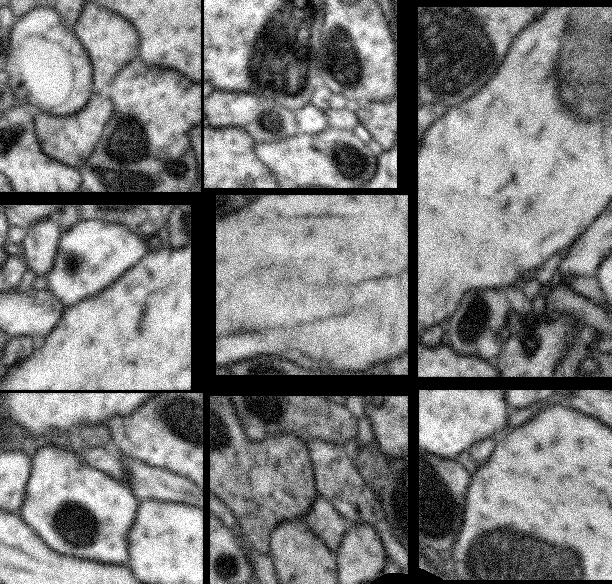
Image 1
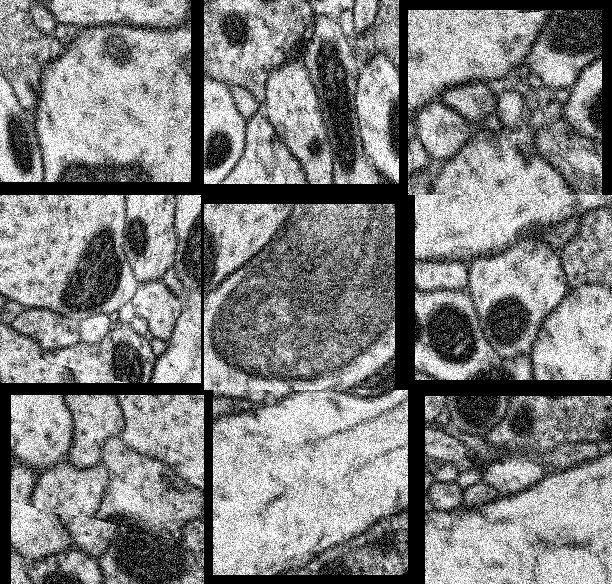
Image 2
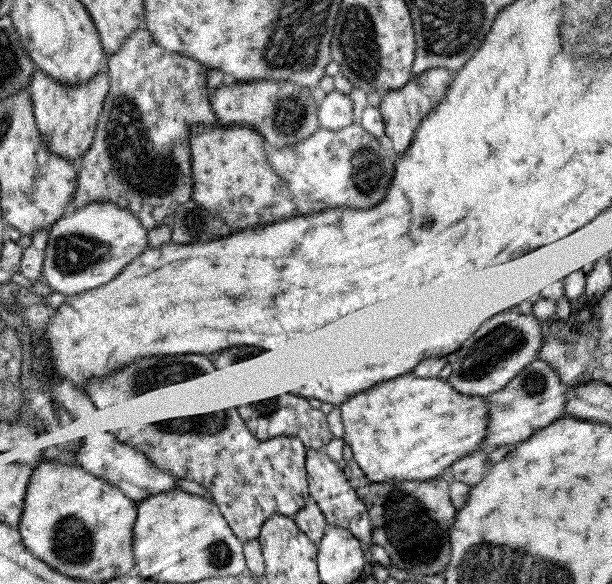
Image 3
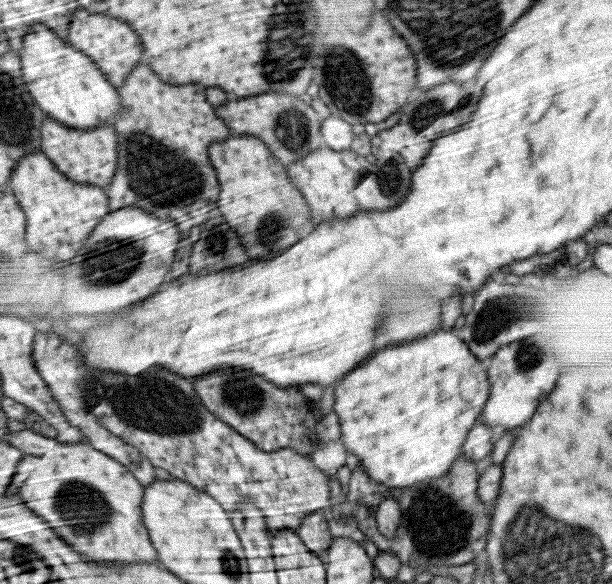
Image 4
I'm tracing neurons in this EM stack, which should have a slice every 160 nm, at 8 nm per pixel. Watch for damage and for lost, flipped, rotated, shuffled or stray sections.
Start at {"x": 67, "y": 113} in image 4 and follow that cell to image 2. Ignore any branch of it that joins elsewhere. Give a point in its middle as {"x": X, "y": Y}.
{"x": 29, "y": 413}

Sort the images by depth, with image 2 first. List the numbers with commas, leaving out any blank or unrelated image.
2, 1, 3, 4

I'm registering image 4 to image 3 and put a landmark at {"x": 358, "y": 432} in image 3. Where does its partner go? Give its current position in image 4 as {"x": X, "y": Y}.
{"x": 372, "y": 420}

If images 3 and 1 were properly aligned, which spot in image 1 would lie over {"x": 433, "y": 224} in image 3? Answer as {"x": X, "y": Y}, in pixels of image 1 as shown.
{"x": 437, "y": 218}

